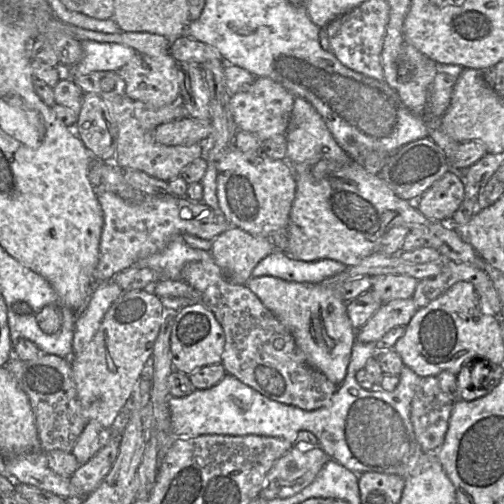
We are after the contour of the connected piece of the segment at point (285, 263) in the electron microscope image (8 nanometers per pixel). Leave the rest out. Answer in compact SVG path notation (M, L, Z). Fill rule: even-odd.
M273 251L252 270L252 277L272 276L285 281L319 283L342 273L346 265L331 259L306 262L289 257L282 251Z

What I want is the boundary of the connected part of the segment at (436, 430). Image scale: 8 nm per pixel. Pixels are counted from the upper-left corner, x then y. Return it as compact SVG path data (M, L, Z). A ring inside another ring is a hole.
M436 376L421 377L411 401L415 437L426 452L437 452L444 442L455 400L440 389Z

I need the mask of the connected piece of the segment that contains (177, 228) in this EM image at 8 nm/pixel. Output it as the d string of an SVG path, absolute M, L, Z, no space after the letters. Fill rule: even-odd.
M103 191L97 192L97 199L103 212L104 222L99 245L99 259L93 272L95 283L110 280L116 273L132 267L140 259L162 251L173 237L189 234L205 240L213 240L231 227L220 208L214 210L202 201L191 201L185 196L143 195L139 200L128 201L111 191Z

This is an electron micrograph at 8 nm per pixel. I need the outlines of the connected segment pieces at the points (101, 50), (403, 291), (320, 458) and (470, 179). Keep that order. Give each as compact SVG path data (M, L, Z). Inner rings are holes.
M86 40L81 42L82 60L68 69L69 78L87 75L95 71L118 71L135 55L136 51L127 45Z
M381 275L372 277L373 291L386 304L395 299L411 298L419 280L405 275Z
M293 447L270 469L259 496L265 499L289 498L318 476L328 460L319 447Z
M487 153L462 172L465 197L477 200L480 188L491 179L501 164L501 156Z

